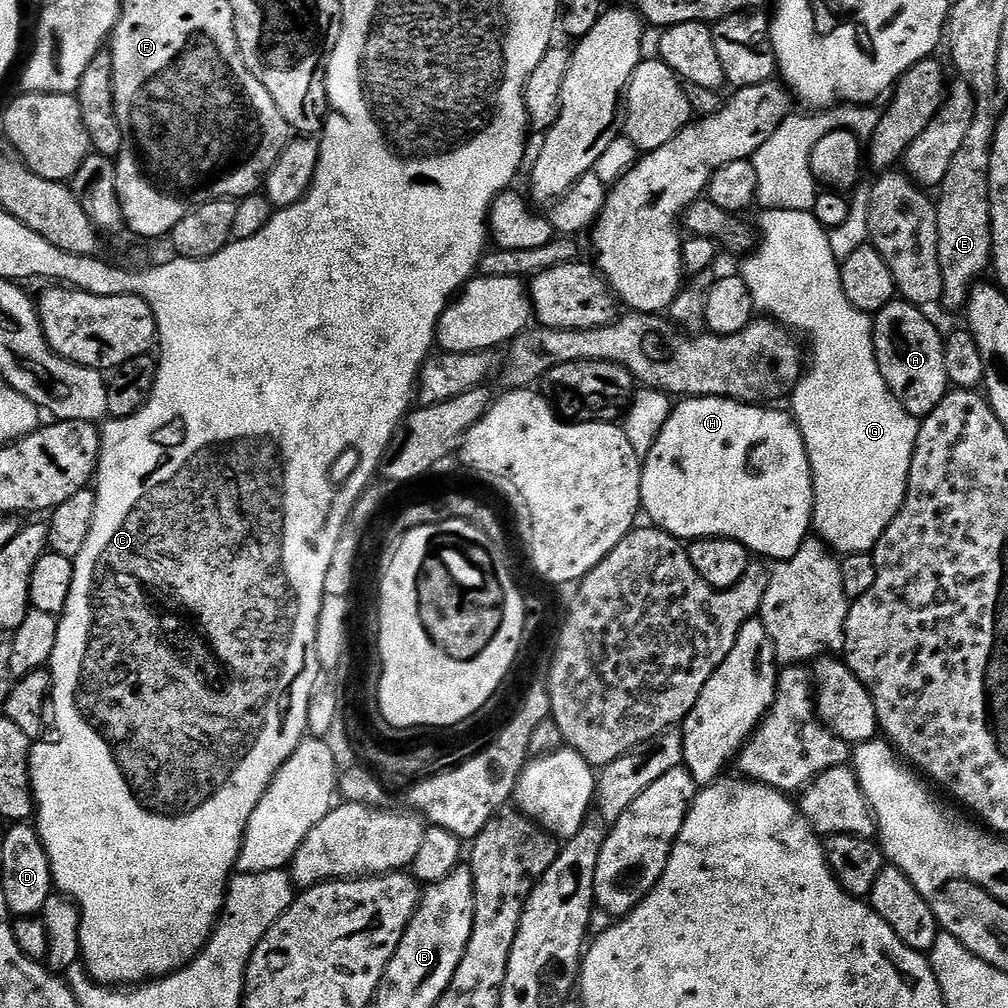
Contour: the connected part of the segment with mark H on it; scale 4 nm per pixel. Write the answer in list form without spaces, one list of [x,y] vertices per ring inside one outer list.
[[[690,396],[681,399],[673,407],[666,426],[662,426],[662,434],[654,442],[650,454],[643,457],[642,486],[640,487],[640,506],[643,515],[648,515],[653,525],[668,532],[681,542],[693,540],[737,540],[749,553],[758,555],[768,562],[779,562],[794,558],[804,541],[809,539],[813,531],[812,511],[814,510],[814,486],[812,485],[812,471],[810,470],[810,458],[806,454],[804,439],[800,433],[800,427],[796,424],[796,418],[791,411],[780,409],[780,406],[761,406],[759,404],[743,404],[740,400],[731,400],[721,396]]]

